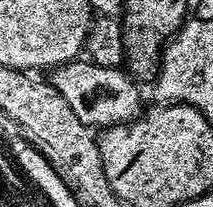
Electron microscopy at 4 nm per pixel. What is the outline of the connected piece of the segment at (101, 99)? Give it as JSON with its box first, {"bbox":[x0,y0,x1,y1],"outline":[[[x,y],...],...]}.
{"bbox":[48,57,143,129],"outline":[[[79,57],[53,68],[49,72],[48,81],[56,93],[68,101],[76,117],[80,117],[80,121],[84,121],[84,125],[91,129],[105,129],[117,123],[128,123],[139,114],[143,106],[142,95],[134,84],[137,82],[121,66],[105,68],[86,57]]]}

